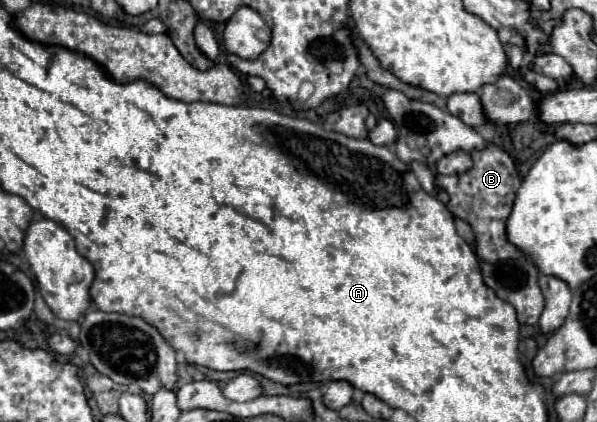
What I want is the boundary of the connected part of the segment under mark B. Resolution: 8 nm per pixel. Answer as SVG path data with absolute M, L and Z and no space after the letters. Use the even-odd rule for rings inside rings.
M487 145L485 149L471 151L473 167L467 173L461 175L437 175L435 177L435 193L439 189L445 189L449 193L447 209L453 213L453 217L463 219L471 225L475 239L477 239L477 257L481 261L505 261L505 259L521 259L523 253L507 241L505 223L511 213L515 193L521 185L521 179L517 175L513 159L499 149L497 145ZM491 235L493 235L493 247L491 247Z

